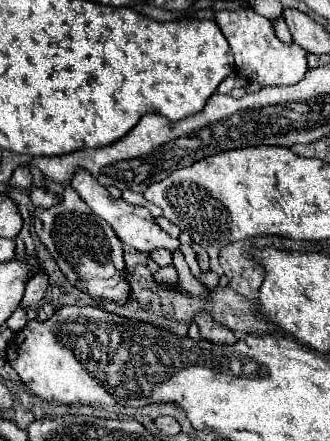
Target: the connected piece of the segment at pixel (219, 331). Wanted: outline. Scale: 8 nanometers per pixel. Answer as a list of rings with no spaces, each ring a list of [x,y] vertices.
[[[204,313],[196,315],[196,323],[200,327],[202,339],[206,339],[210,343],[226,343],[226,345],[232,345],[234,341],[238,341],[228,327],[218,325],[210,315],[204,315]]]

